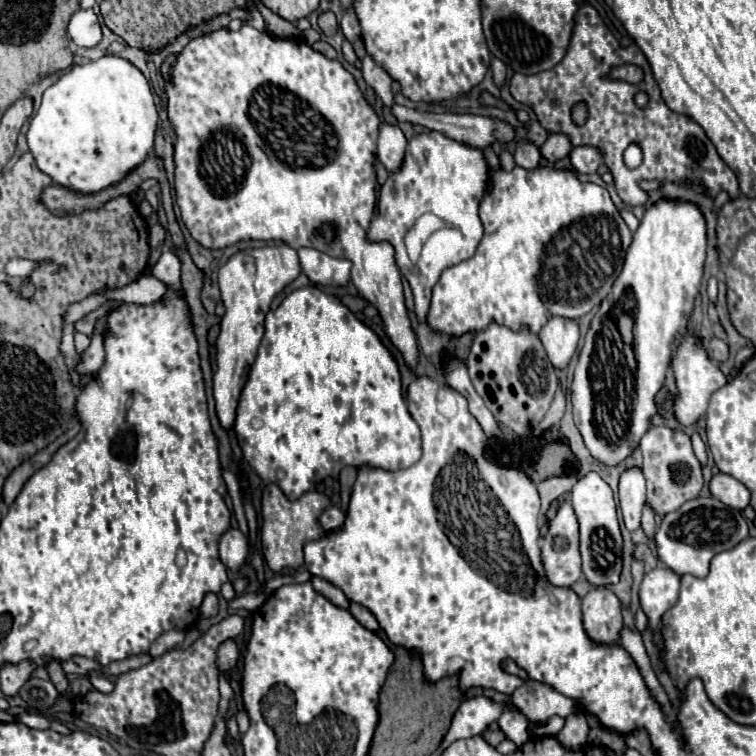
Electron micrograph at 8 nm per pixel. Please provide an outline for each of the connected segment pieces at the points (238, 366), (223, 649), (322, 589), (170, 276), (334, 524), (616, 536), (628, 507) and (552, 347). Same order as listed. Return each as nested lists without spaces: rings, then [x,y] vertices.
[[[285,243],[237,251],[219,269],[219,289],[225,305],[225,315],[221,319],[221,333],[217,339],[217,373],[213,375],[213,397],[217,417],[225,429],[235,425],[235,409],[249,367],[257,357],[257,349],[263,337],[263,321],[269,311],[269,305],[275,299],[275,295],[283,291],[283,287],[297,279],[299,273],[301,267],[297,251]]]
[[[233,639],[225,641],[225,643],[219,647],[219,669],[229,675],[231,669],[233,669],[233,665],[237,663],[237,657],[239,657],[239,655],[240,653],[237,651],[235,641],[233,641]]]
[[[311,577],[311,585],[313,585],[313,589],[317,589],[317,593],[321,593],[329,601],[333,601],[337,607],[343,607],[343,609],[349,607],[349,599],[345,597],[345,593],[341,589],[337,589],[335,585],[331,585],[329,581],[325,581],[321,577]]]
[[[165,251],[159,261],[151,267],[151,275],[163,281],[165,285],[181,291],[181,281],[179,281],[179,271],[181,271],[181,261],[173,251]]]
[[[329,507],[329,509],[323,511],[323,515],[321,515],[319,521],[321,521],[321,525],[323,525],[325,531],[335,531],[335,529],[339,529],[343,525],[345,513],[341,513],[337,507]]]
[[[587,473],[571,489],[571,503],[581,527],[581,559],[583,559],[583,575],[587,583],[591,583],[593,587],[607,587],[619,583],[619,575],[623,567],[621,561],[623,543],[621,543],[621,531],[619,531],[611,487],[597,473]]]
[[[629,469],[619,481],[619,505],[625,527],[629,531],[639,529],[641,509],[645,505],[645,477],[639,469]]]
[[[551,317],[541,329],[539,337],[545,345],[551,363],[557,369],[565,369],[579,343],[579,325],[575,319]]]

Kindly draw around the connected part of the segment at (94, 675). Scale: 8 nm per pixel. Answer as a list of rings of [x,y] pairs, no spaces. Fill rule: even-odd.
[[[89,671],[87,677],[89,677],[89,681],[91,681],[91,685],[93,685],[95,689],[99,689],[99,691],[103,691],[103,693],[111,693],[111,691],[113,691],[113,683],[111,683],[107,677],[103,677],[99,671]]]

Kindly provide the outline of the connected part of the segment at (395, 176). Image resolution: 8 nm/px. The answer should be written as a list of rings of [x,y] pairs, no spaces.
[[[429,131],[419,133],[409,141],[407,155],[401,171],[391,173],[379,193],[377,213],[369,227],[369,241],[389,241],[395,247],[395,261],[399,271],[411,285],[415,297],[415,311],[419,313],[419,323],[425,323],[431,303],[431,289],[441,273],[417,273],[405,249],[405,235],[423,213],[431,211],[445,219],[449,225],[457,227],[463,237],[481,241],[483,225],[479,219],[479,203],[485,195],[487,183],[487,161],[481,149],[469,147],[465,143],[453,141],[443,133]]]

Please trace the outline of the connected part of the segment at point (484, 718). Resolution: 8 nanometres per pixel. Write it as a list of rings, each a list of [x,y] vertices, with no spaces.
[[[479,695],[479,697],[463,701],[459,705],[455,717],[453,717],[453,723],[451,723],[451,729],[449,729],[447,737],[441,743],[441,749],[445,749],[451,741],[481,735],[487,729],[487,725],[491,725],[493,721],[497,721],[499,715],[505,709],[517,711],[515,705],[495,703],[491,697],[485,697],[485,695]]]

